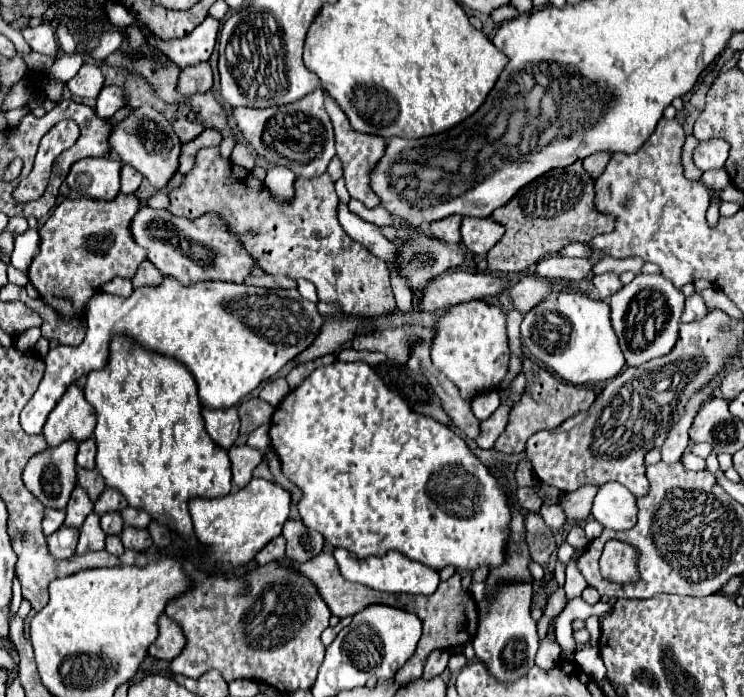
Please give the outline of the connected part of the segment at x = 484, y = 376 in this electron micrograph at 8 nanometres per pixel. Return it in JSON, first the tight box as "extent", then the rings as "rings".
{"extent":[430,300,510,400],"rings":[[[470,300],[450,306],[444,316],[434,324],[436,336],[430,342],[430,360],[460,390],[464,400],[478,394],[492,392],[508,374],[510,348],[506,334],[506,314],[500,306],[486,304],[484,300]]]}

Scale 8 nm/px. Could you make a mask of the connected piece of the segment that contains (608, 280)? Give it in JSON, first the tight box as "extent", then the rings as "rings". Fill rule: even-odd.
{"extent":[594,272,622,302],"rings":[[[608,272],[608,274],[600,274],[600,276],[594,276],[594,286],[598,290],[598,296],[608,302],[612,294],[616,294],[618,290],[622,290],[622,282],[618,278],[618,274],[614,272]]]}

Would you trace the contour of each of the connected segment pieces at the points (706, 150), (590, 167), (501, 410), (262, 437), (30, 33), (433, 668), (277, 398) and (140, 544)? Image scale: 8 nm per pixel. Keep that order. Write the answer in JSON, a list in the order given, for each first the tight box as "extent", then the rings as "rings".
[{"extent":[694,140,728,172],"rings":[[[708,140],[700,142],[700,146],[694,150],[694,164],[706,172],[706,170],[720,170],[724,168],[724,162],[728,158],[728,142],[726,140]]]},{"extent":[584,152,612,178],"rings":[[[610,152],[592,154],[592,156],[588,156],[588,158],[584,160],[584,168],[586,168],[586,172],[588,172],[592,178],[598,178],[598,176],[604,172],[604,168],[608,166],[610,158],[612,158]]]},{"extent":[476,404,510,448],"rings":[[[500,404],[498,410],[496,410],[490,418],[486,418],[486,420],[480,422],[480,434],[478,434],[478,438],[476,438],[476,444],[478,444],[480,448],[492,448],[492,446],[494,446],[496,438],[498,438],[498,436],[502,434],[502,430],[506,428],[508,410],[510,410],[510,406]]]},{"extent":[248,424,270,452],"rings":[[[262,424],[260,428],[256,428],[250,436],[248,436],[248,444],[254,446],[260,452],[266,452],[270,448],[270,436],[268,436],[268,424]]]},{"extent":[22,24,58,58],"rings":[[[40,24],[36,28],[22,28],[22,36],[34,52],[48,54],[52,58],[58,56],[58,42],[50,24]]]},{"extent":[422,650,450,680],"rings":[[[434,650],[432,654],[428,654],[428,658],[424,662],[422,678],[430,680],[430,678],[442,674],[442,670],[446,670],[446,666],[448,666],[448,660],[450,660],[450,652],[448,650]]]},{"extent":[260,378,290,404],"rings":[[[274,378],[260,390],[260,398],[270,404],[274,404],[274,402],[280,404],[288,392],[290,392],[290,386],[288,386],[286,378]]]},{"extent":[122,528,152,552],"rings":[[[124,528],[122,534],[122,544],[124,548],[136,550],[136,552],[146,552],[152,548],[152,538],[148,534],[148,530],[134,530],[134,528]]]}]

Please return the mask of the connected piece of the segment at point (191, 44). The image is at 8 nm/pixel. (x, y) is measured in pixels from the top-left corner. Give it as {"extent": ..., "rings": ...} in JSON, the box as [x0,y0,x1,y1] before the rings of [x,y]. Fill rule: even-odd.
{"extent":[144,16,220,68],"rings":[[[208,16],[198,28],[192,30],[190,36],[180,38],[180,40],[162,42],[154,38],[148,30],[144,30],[144,34],[156,50],[166,54],[180,68],[186,68],[186,66],[196,66],[200,62],[206,62],[210,58],[214,44],[216,44],[218,28],[220,28],[220,20]]]}

